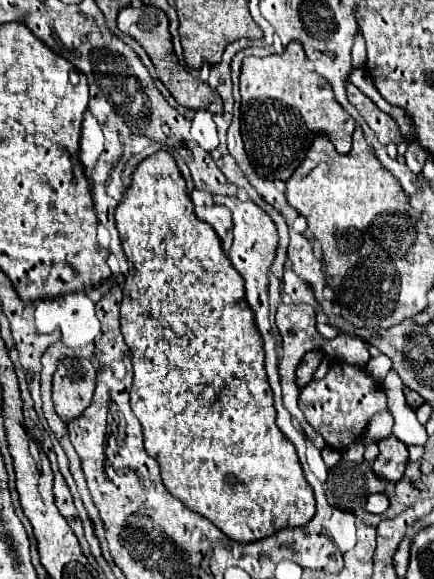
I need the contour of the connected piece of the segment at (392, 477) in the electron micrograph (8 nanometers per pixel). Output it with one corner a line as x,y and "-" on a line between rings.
389,436
379,442
379,456
373,462
373,474
389,484
397,484
403,478
407,464
407,444

